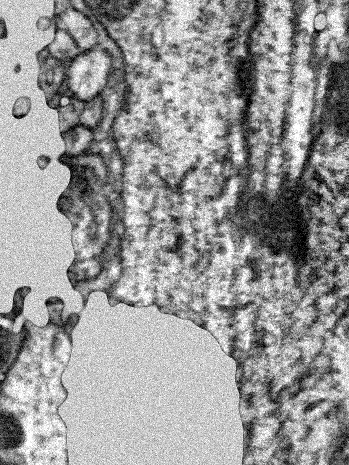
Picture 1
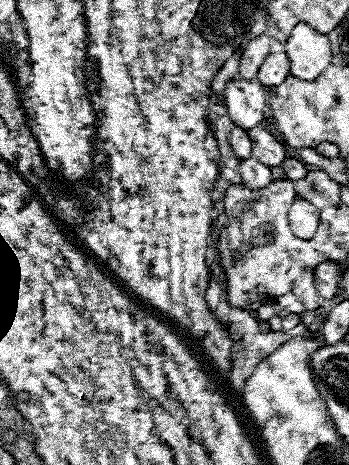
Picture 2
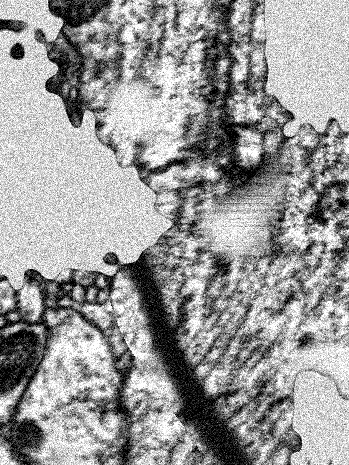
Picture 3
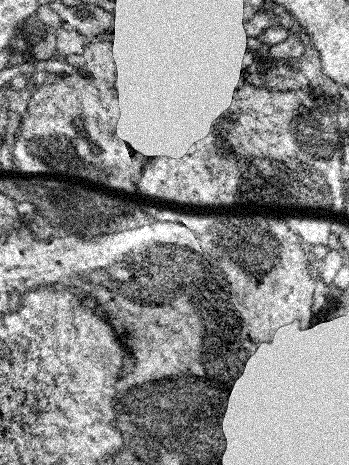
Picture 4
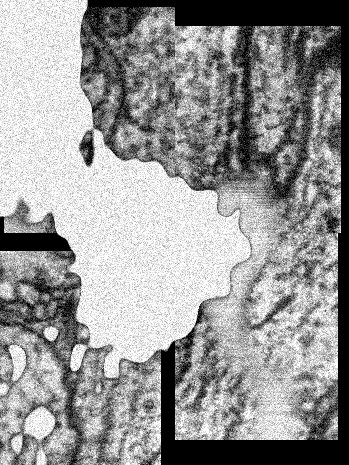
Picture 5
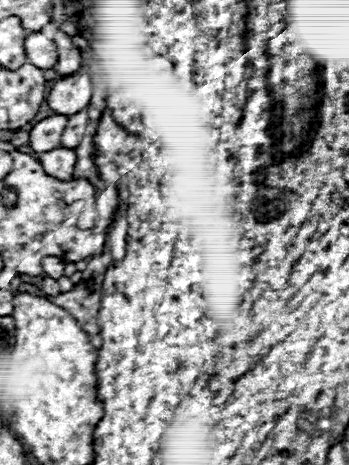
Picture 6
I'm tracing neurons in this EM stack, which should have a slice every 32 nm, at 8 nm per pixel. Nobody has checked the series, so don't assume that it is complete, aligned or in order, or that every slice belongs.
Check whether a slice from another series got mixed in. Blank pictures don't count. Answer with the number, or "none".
4

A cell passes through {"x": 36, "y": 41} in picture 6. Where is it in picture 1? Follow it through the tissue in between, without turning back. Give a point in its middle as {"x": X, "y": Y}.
{"x": 61, "y": 45}

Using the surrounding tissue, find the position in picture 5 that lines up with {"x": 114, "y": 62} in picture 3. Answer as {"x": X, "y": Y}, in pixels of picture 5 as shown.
{"x": 152, "y": 72}

